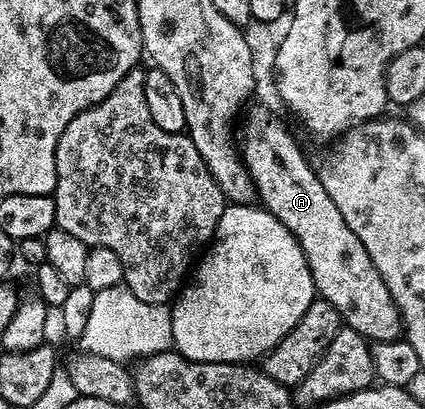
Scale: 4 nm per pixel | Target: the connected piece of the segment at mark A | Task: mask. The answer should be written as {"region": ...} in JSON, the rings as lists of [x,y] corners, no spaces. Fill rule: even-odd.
{"region":[[[250,107],[242,112],[243,132],[237,135],[243,164],[255,186],[258,202],[301,245],[318,298],[329,301],[340,320],[372,344],[400,338],[404,329],[397,305],[385,281],[381,281],[377,265],[365,253],[361,237],[345,225],[337,205],[333,205],[333,197],[325,193],[318,170],[310,165],[290,131],[269,108]]]}

